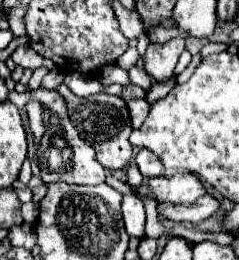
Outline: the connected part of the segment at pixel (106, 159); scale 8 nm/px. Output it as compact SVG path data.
M65 84L57 86L57 90L59 94L63 94L63 100L67 102L67 114L71 114L71 122L79 130L79 136L85 142L89 142L91 148L95 148L97 162L109 170L125 168L133 150L129 144L131 122L129 122L125 100L119 96L109 96L109 94L93 94L87 98L79 98Z

